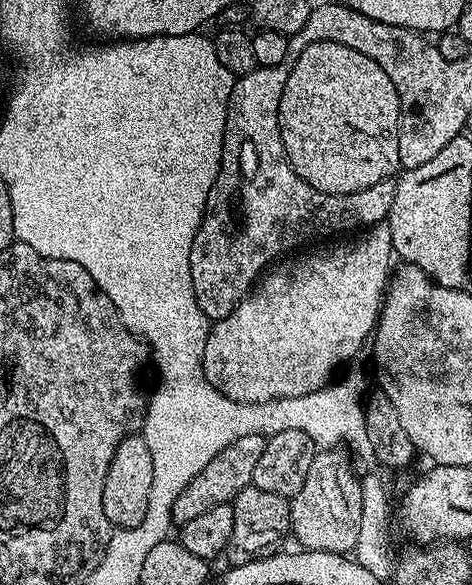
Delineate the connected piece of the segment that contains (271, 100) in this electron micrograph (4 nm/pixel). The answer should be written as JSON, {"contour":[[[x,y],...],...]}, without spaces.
{"contour":[[[285,63],[267,68],[257,67],[251,72],[245,72],[235,79],[230,95],[222,143],[222,165],[216,174],[216,182],[212,182],[212,190],[208,194],[202,221],[194,235],[190,255],[192,290],[196,294],[200,310],[204,310],[204,314],[212,322],[228,318],[228,314],[236,310],[246,293],[255,287],[264,269],[273,265],[283,254],[301,249],[305,240],[310,240],[313,236],[330,236],[333,232],[350,234],[355,230],[372,228],[375,224],[383,223],[392,210],[393,179],[376,182],[374,186],[356,190],[355,193],[338,195],[322,193],[296,174],[286,157],[279,123],[281,95],[288,82],[290,67],[289,63]]]}

